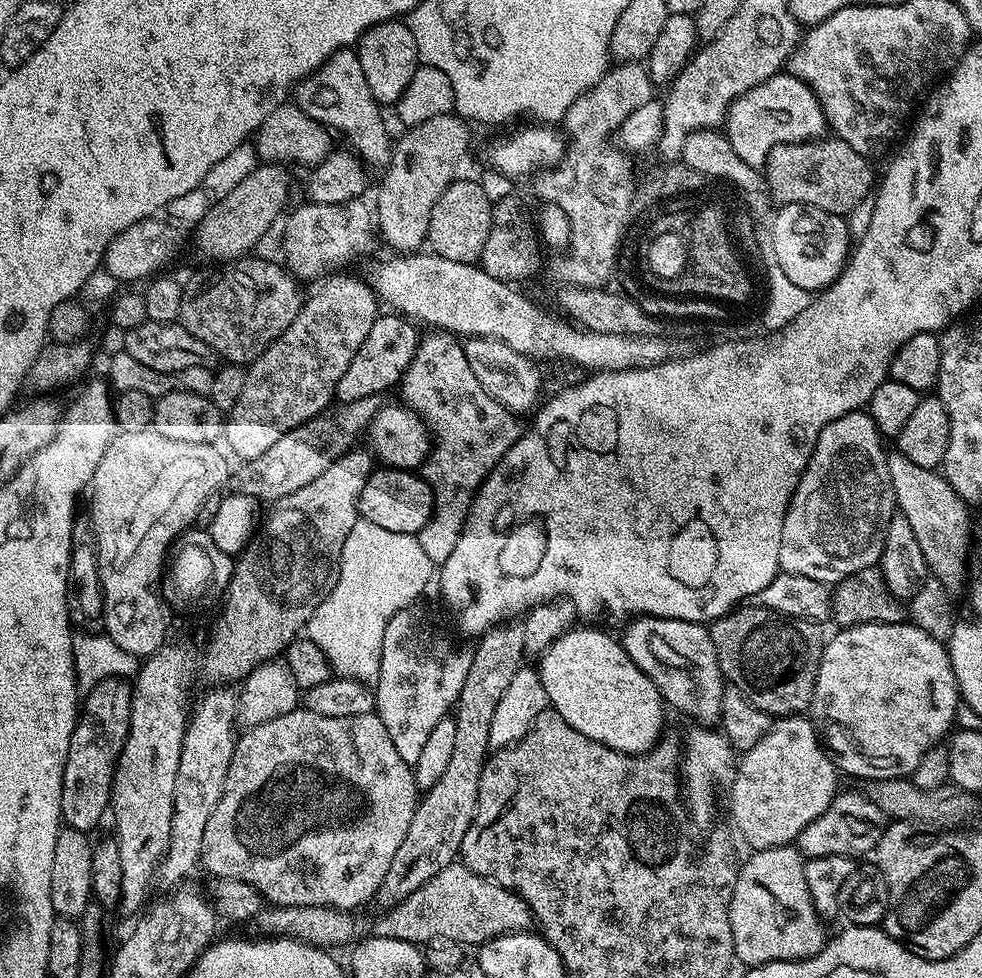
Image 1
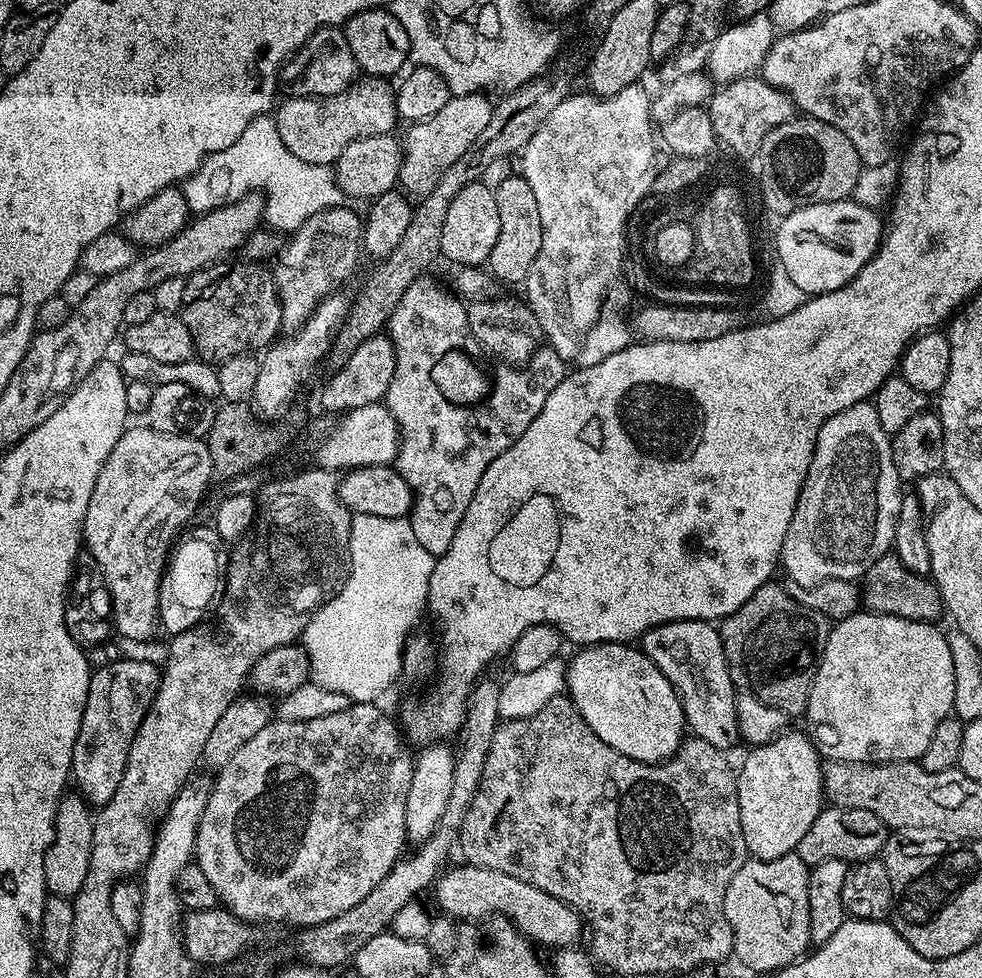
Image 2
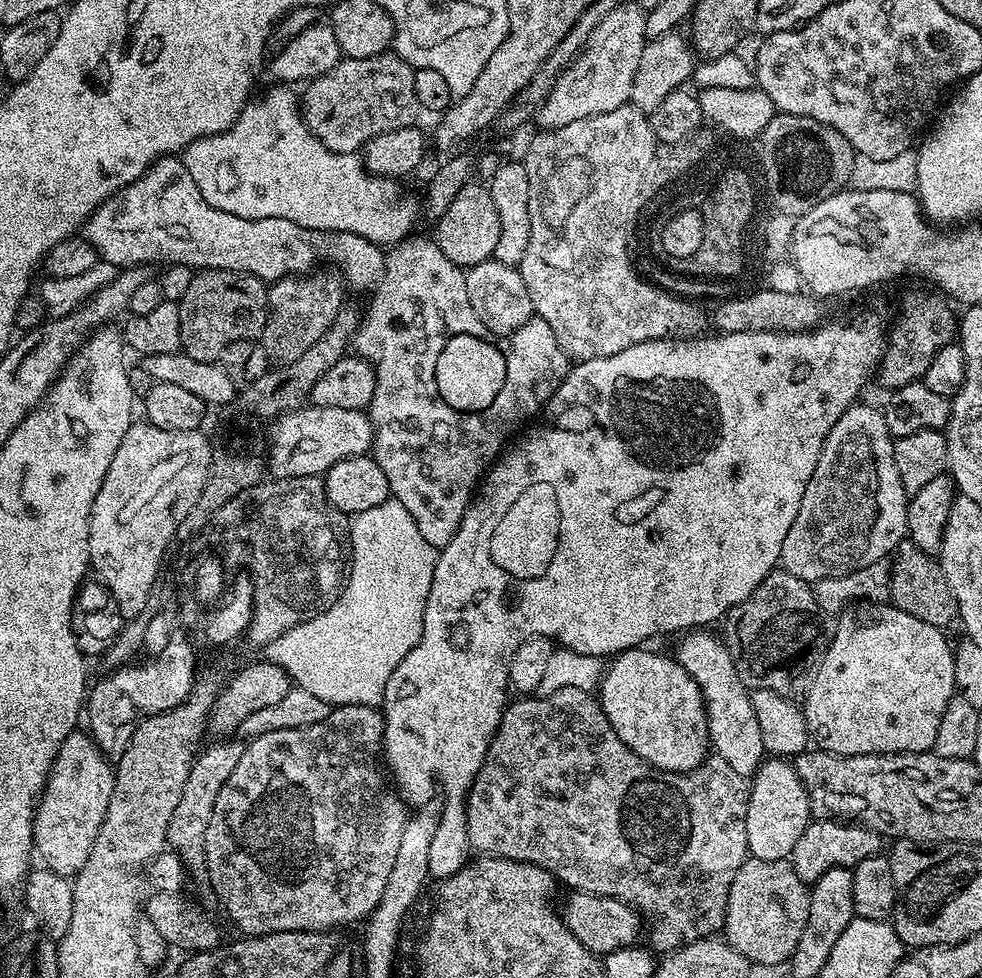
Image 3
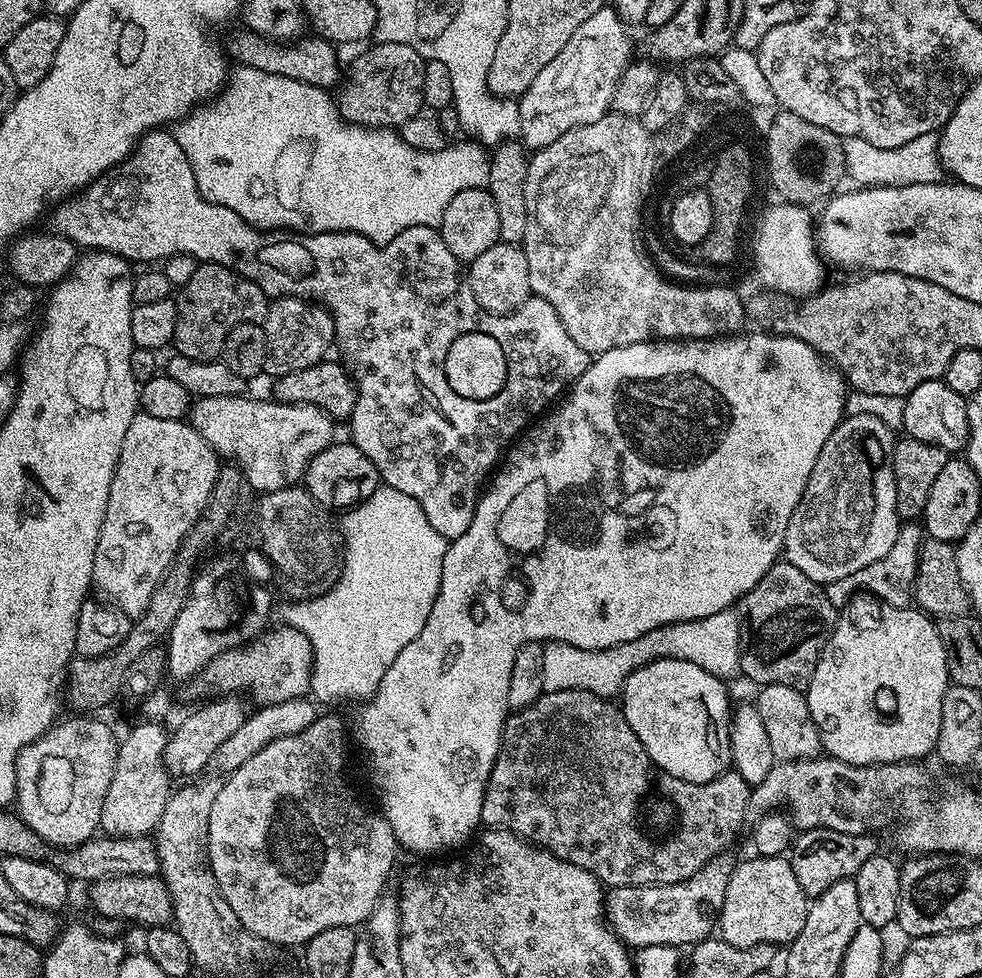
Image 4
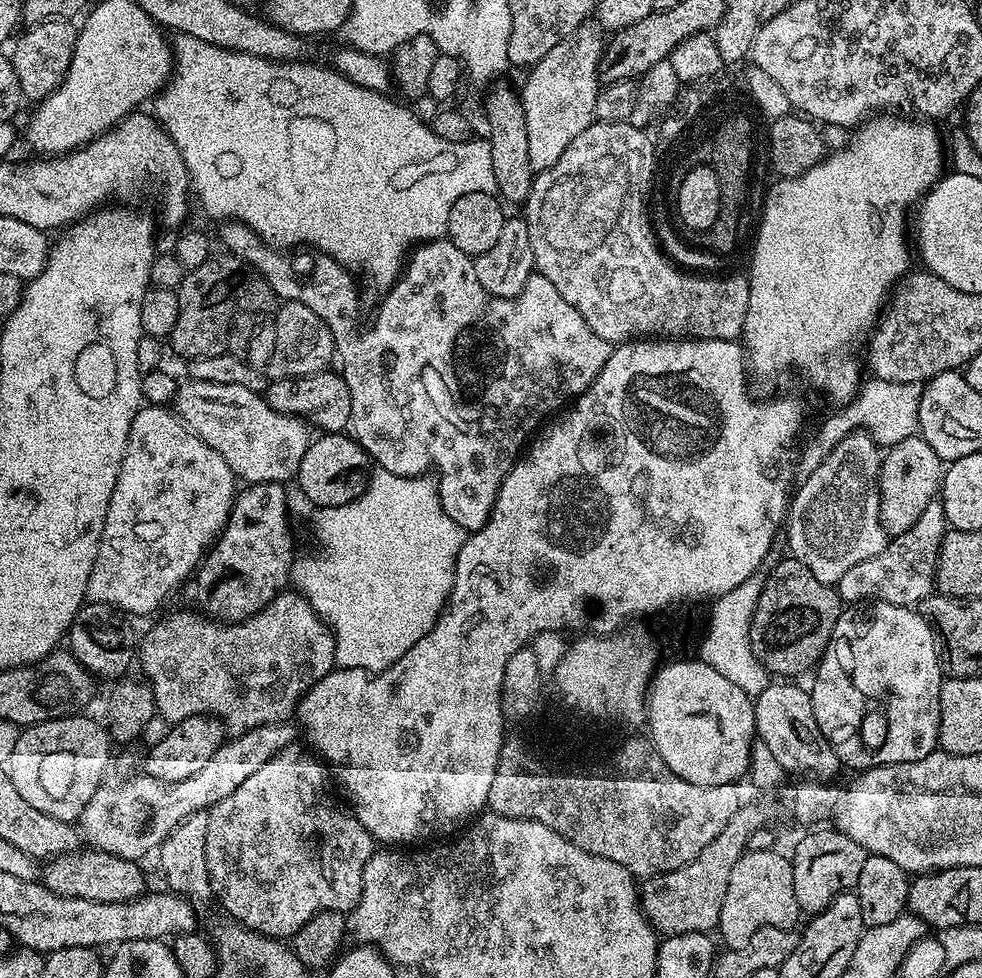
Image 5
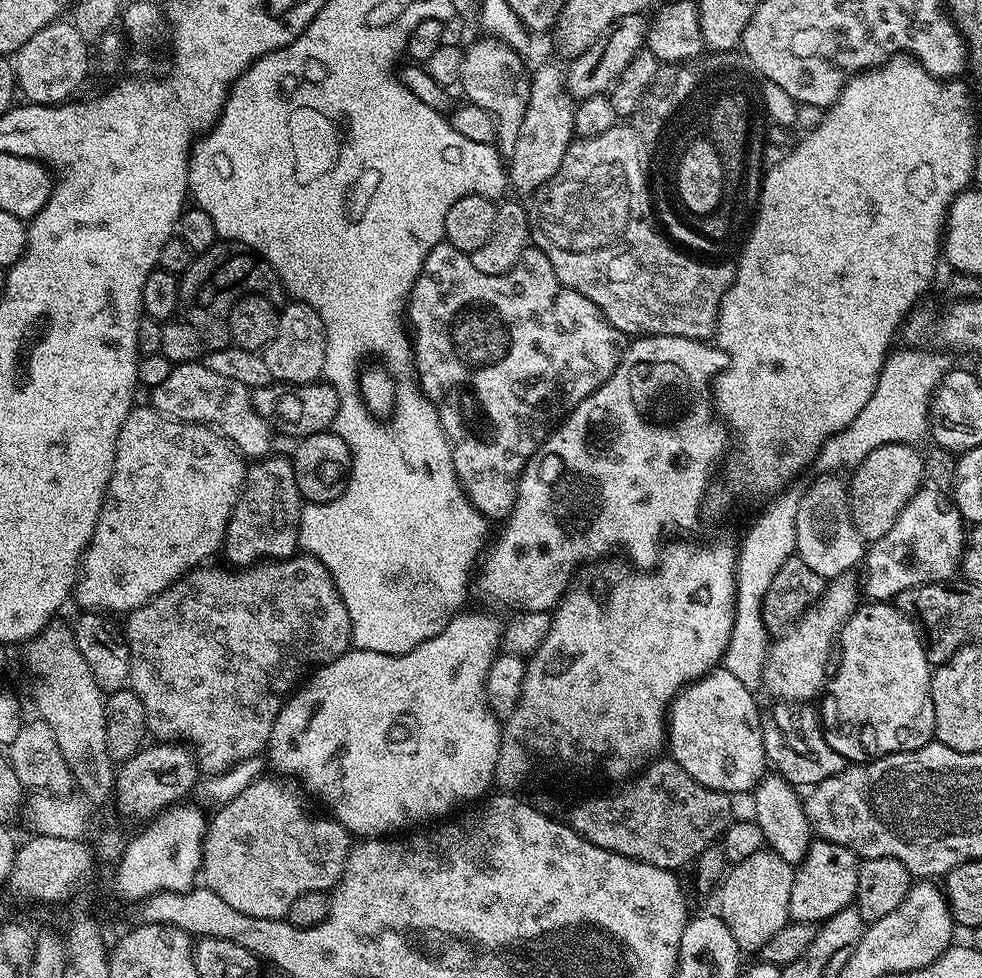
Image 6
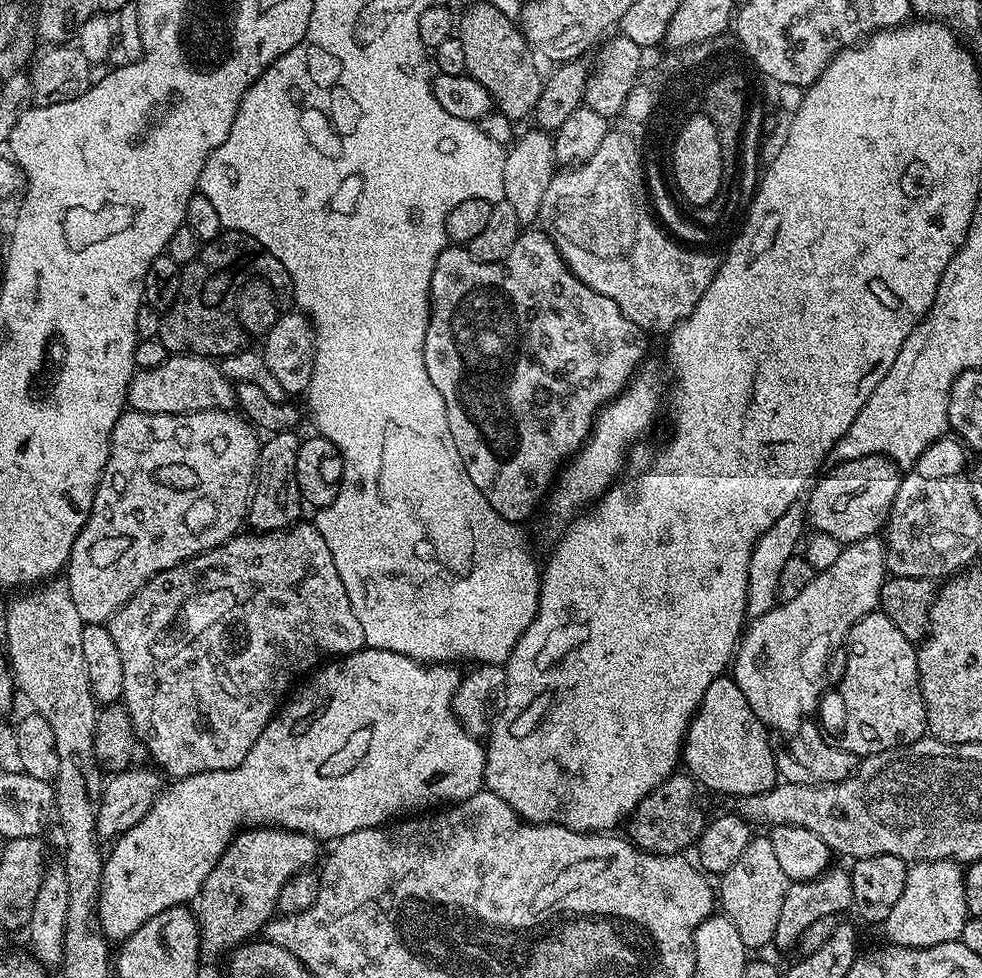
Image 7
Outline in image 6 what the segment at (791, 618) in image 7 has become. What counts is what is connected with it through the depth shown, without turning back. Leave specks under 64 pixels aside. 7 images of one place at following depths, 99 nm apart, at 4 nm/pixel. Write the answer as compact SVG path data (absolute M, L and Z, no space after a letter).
M849 571L831 577L820 599L805 610L803 616L787 632L779 633L771 641L760 682L763 691L776 696L772 698L780 702L812 702L817 699L815 696L819 694L820 687L823 684L825 687L826 677L830 672L828 659L831 656L833 659L834 645L840 630L862 600L861 581L857 577L855 580L853 576Z

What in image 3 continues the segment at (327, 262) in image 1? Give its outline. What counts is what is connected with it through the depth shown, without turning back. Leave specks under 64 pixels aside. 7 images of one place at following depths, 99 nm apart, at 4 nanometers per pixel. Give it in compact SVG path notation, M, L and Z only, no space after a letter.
M313 270L298 276L283 276L268 289L268 317L264 333L259 338L269 361L283 366L298 362L310 346L314 346L330 330L340 308L345 307L344 288L346 284L335 271Z

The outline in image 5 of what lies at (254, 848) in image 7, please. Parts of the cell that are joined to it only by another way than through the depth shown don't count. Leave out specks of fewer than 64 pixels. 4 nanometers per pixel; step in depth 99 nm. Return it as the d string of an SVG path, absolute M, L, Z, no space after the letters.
M296 742L283 748L266 766L246 778L230 798L224 798L208 812L206 866L211 891L216 891L222 903L244 908L243 919L252 926L274 923L280 908L296 908L294 924L301 928L319 912L351 913L360 901L362 876L374 851L372 835L351 811L343 812L336 805L328 789L324 761L304 748Z

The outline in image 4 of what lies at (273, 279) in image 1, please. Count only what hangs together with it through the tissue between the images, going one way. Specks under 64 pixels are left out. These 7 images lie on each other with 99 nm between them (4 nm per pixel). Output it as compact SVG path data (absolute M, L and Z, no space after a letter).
M200 264L194 278L183 284L179 292L175 297L174 348L179 355L195 360L217 359L223 353L228 332L245 319L245 304L261 295L257 284L217 264Z

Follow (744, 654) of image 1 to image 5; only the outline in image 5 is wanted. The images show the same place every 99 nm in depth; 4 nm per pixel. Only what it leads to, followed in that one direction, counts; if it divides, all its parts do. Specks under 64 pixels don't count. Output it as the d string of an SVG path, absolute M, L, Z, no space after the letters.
M791 558L778 561L764 576L762 594L758 594L758 606L754 606L754 618L750 622L750 646L754 650L754 658L758 658L762 667L776 678L800 678L796 676L803 672L811 673L830 642L841 611L840 594L833 585L818 582L802 562Z

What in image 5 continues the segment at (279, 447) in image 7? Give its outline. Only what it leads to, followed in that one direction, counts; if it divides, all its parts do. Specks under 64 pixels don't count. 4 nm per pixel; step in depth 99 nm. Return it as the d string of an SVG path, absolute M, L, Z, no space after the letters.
M248 484L247 487L237 495L232 502L232 513L224 524L224 531L216 537L211 548L208 549L199 569L199 575L204 575L204 580L212 584L212 589L208 592L208 597L204 600L203 611L209 617L215 618L220 622L239 623L251 618L251 616L260 612L271 600L276 599L277 594L285 591L289 587L294 561L292 561L292 528L288 525L288 496L284 493L286 490L284 484Z

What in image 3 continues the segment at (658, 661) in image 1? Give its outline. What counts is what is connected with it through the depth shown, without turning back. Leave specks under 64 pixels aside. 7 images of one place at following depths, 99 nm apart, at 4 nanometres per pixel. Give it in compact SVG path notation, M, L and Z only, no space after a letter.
M688 630L679 637L674 658L698 682L698 690L704 699L704 709L708 715L708 743L717 756L726 758L738 774L746 778L755 776L766 759L762 746L762 730L754 715L752 692L738 678L734 658L723 639L711 636L708 630Z

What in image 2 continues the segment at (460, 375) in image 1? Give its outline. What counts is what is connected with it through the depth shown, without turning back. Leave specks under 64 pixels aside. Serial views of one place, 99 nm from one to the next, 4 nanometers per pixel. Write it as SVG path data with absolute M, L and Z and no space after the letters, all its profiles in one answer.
M428 279L415 280L406 294L402 294L398 306L394 306L394 314L390 314L388 319L386 335L394 346L396 361L394 378L390 378L390 390L384 396L383 403L387 404L400 428L400 449L394 467L412 491L412 529L423 548L433 558L439 558L450 550L450 542L466 514L466 506L470 506L470 498L474 496L482 474L486 474L486 466L490 466L490 462L494 462L494 458L506 451L523 434L526 426L538 418L554 386L564 380L566 365L552 347L540 346L519 369L521 372L516 376L516 388L493 388L485 375L480 379L482 384L472 386L472 392L444 394L440 382L436 382L436 366L448 356L460 356L454 352L454 348L469 350L468 308L460 305L461 301L451 291L443 292L434 281Z

